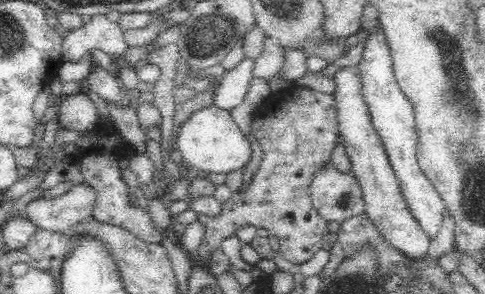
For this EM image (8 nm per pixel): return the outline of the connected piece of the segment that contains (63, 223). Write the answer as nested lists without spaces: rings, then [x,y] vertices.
[[[75,183],[61,195],[37,198],[26,205],[25,215],[38,229],[75,235],[75,227],[83,222],[93,222],[92,211],[97,190],[88,183]]]

